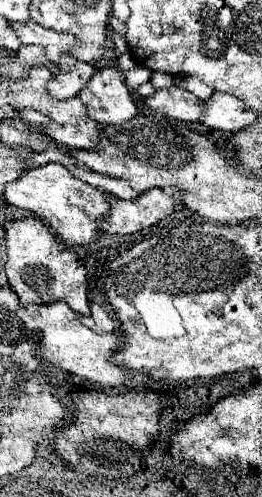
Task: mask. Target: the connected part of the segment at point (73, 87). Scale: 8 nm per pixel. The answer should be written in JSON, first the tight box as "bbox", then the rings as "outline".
{"bbox":[47,53,95,99],"outline":[[[65,53],[59,63],[59,75],[55,75],[49,81],[47,89],[57,99],[69,99],[83,89],[83,85],[89,81],[93,73],[95,73],[93,65],[77,61],[73,55]]]}

